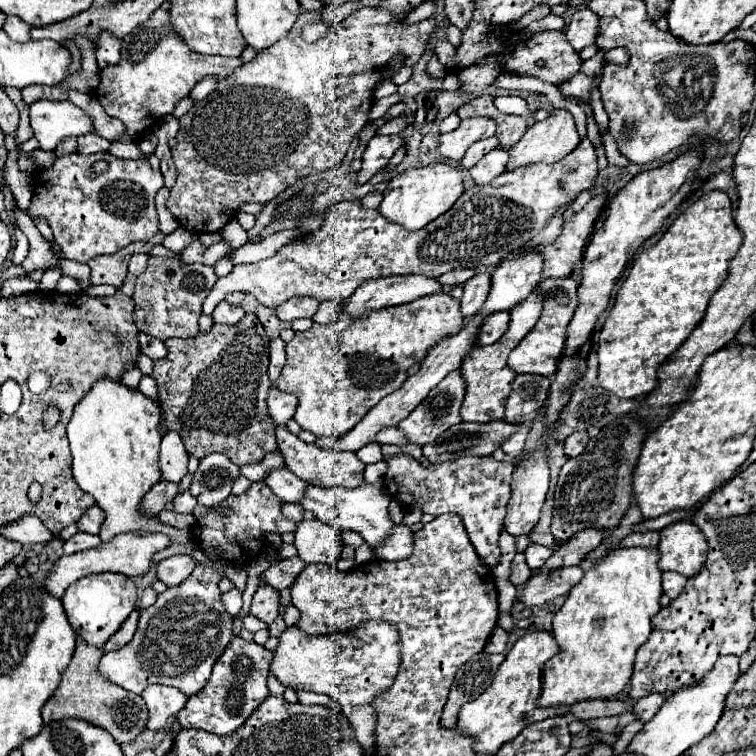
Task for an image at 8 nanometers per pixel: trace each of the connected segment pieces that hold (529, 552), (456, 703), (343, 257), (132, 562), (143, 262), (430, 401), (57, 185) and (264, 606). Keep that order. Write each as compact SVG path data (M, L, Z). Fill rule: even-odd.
M531 544L527 550L525 550L525 556L527 556L527 566L531 570L537 570L543 566L543 562L553 554L551 548L547 546L539 546L539 544Z
M479 652L475 658L465 662L451 686L447 704L443 708L441 722L443 726L455 726L457 716L463 704L471 702L473 698L481 696L481 692L491 684L493 674L497 672L497 666L505 660L505 654L489 654L489 652Z
M581 138L577 148L567 154L561 162L555 164L537 164L525 170L503 172L495 180L485 186L473 186L465 190L457 200L453 210L447 210L437 218L437 222L429 222L425 230L409 232L403 226L395 226L381 218L377 210L363 210L359 202L339 202L327 210L325 220L317 232L309 232L303 238L295 240L293 244L285 246L271 258L253 262L253 264L239 264L233 272L225 278L219 278L209 296L203 302L203 312L211 314L215 306L229 294L229 292L251 292L263 306L277 308L287 298L293 296L313 296L319 302L323 300L345 300L349 298L357 286L365 280L391 276L391 274L423 274L429 278L441 276L441 272L449 272L453 268L481 268L481 266L495 266L499 264L509 252L521 248L527 240L537 236L561 208L569 208L573 200L585 192L593 190L597 180L597 158L595 148L589 138Z
M143 530L123 532L123 534L117 534L111 542L101 544L99 548L89 548L89 550L71 554L71 556L61 556L55 562L45 586L53 596L61 598L69 584L73 584L79 578L93 574L93 572L119 572L119 574L125 574L129 578L143 576L149 570L149 566L153 564L153 554L161 552L167 546L169 546L169 538L165 534L159 534L159 532L143 532Z
M133 254L129 260L129 274L133 274L133 276L141 274L141 270L145 270L145 266L147 266L147 260L149 260L147 254Z
M453 372L453 374L447 374L435 388L433 392L429 392L429 396L405 418L397 424L397 428L405 434L405 438L409 440L409 444L429 444L433 442L435 438L439 438L449 426L461 422L459 418L459 408L461 408L461 402L463 402L463 394L465 394L465 382L463 382L463 376L461 372Z
M75 152L57 158L49 170L37 170L33 174L29 216L45 216L63 256L85 264L93 256L115 254L131 242L147 242L159 234L155 212L155 194L159 188L163 188L163 174L151 168L145 158L127 160L109 152L91 156ZM95 160L107 160L109 170L91 176L91 164Z
M261 584L253 596L251 614L255 618L271 624L275 620L275 616L279 614L279 592L273 590L269 584Z

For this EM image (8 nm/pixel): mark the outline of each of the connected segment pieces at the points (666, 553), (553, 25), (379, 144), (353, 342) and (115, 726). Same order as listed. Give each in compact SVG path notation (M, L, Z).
M679 520L665 526L659 534L659 570L673 570L687 578L695 576L707 558L707 542L701 530L689 520Z
M549 14L549 16L527 26L529 34L535 34L539 30L563 30L563 28L565 28L565 20L561 16L555 16L555 14Z
M373 136L365 148L361 170L357 172L357 182L367 182L375 174L379 174L389 158L403 146L401 136Z
M449 294L423 296L411 304L371 310L345 328L339 328L337 322L313 324L309 330L297 332L295 338L287 342L287 364L277 380L277 388L299 398L293 418L303 430L309 430L315 436L339 438L341 434L347 434L381 398L395 392L405 382L407 368L419 364L433 342L441 340L441 336L455 334L461 326L463 318L459 312L459 300Z
M77 638L77 648L73 654L71 664L63 672L61 684L45 704L43 714L49 714L51 720L65 720L65 718L79 718L107 730L117 744L133 742L147 726L147 706L139 694L127 692L117 684L103 678L97 670L97 662L103 650L89 646L83 638Z

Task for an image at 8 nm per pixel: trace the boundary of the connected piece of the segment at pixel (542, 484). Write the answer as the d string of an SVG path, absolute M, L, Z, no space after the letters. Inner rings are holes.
M541 446L537 452L531 456L523 458L517 468L513 470L513 482L511 482L511 500L509 500L509 512L505 518L505 530L511 536L521 536L521 534L531 534L539 520L539 512L543 506L543 500L547 496L549 488L549 468L547 468L547 458L545 458L545 448Z

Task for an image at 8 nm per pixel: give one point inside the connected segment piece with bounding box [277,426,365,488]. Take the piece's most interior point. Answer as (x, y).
(327, 468)

